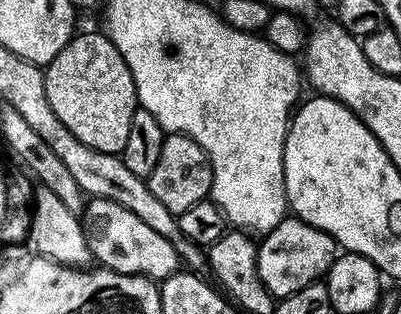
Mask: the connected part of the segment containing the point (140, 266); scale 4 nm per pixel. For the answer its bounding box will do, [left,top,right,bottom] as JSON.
[82,199,181,282]

